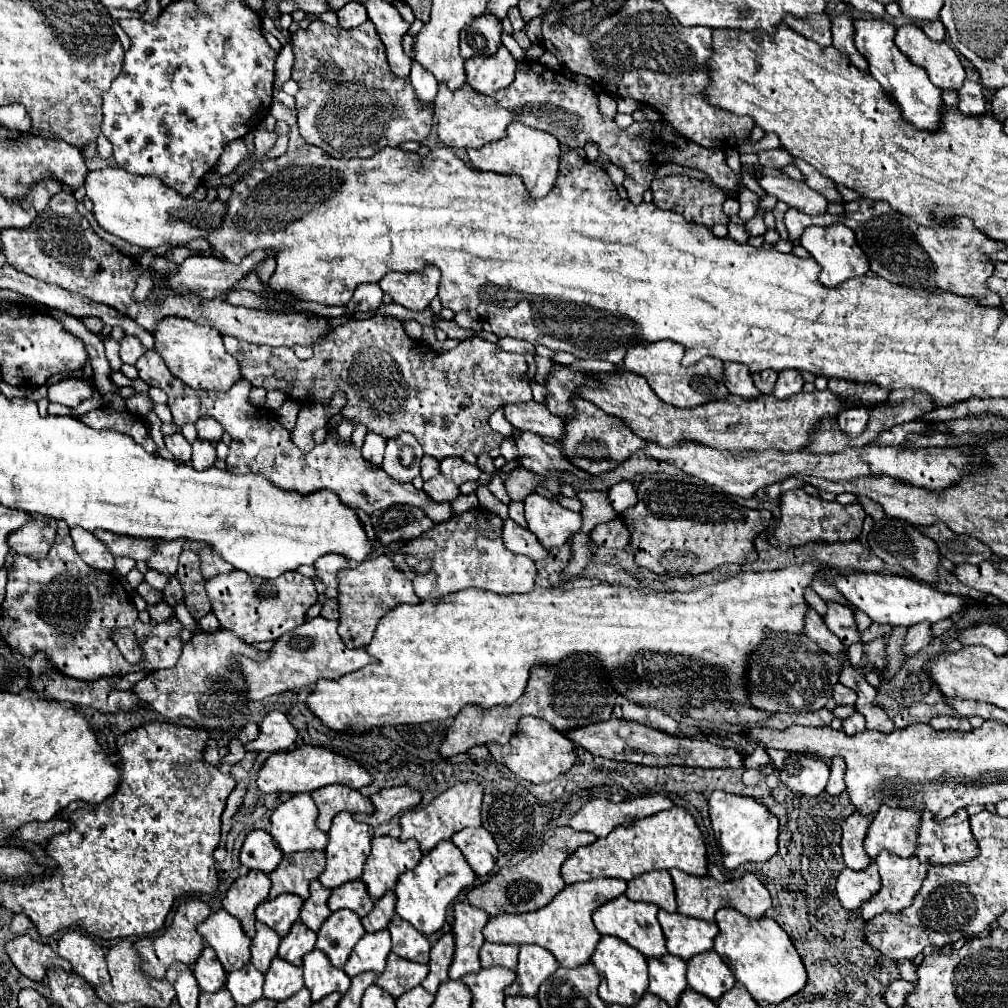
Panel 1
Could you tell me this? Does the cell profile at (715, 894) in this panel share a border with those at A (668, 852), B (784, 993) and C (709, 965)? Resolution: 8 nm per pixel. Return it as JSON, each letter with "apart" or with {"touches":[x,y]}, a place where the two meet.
{"A":{"touches":[687,872]},"B":{"touches":[738,912]},"C":"apart"}

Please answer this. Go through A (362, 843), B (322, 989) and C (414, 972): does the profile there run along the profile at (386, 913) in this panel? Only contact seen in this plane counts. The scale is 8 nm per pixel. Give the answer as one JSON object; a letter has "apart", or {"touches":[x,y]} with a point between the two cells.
{"A":"apart","B":"apart","C":"apart"}

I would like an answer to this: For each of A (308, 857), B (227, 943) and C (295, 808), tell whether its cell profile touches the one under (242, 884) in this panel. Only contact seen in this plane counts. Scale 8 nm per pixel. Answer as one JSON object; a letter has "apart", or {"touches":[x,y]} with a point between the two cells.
{"A":{"touches":[270,887]},"B":{"touches":[238,920]},"C":"apart"}

